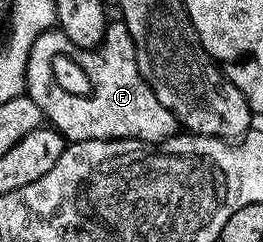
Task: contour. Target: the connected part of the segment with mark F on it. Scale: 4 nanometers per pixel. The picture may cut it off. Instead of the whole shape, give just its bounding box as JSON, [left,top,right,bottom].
[25,21,179,144]

